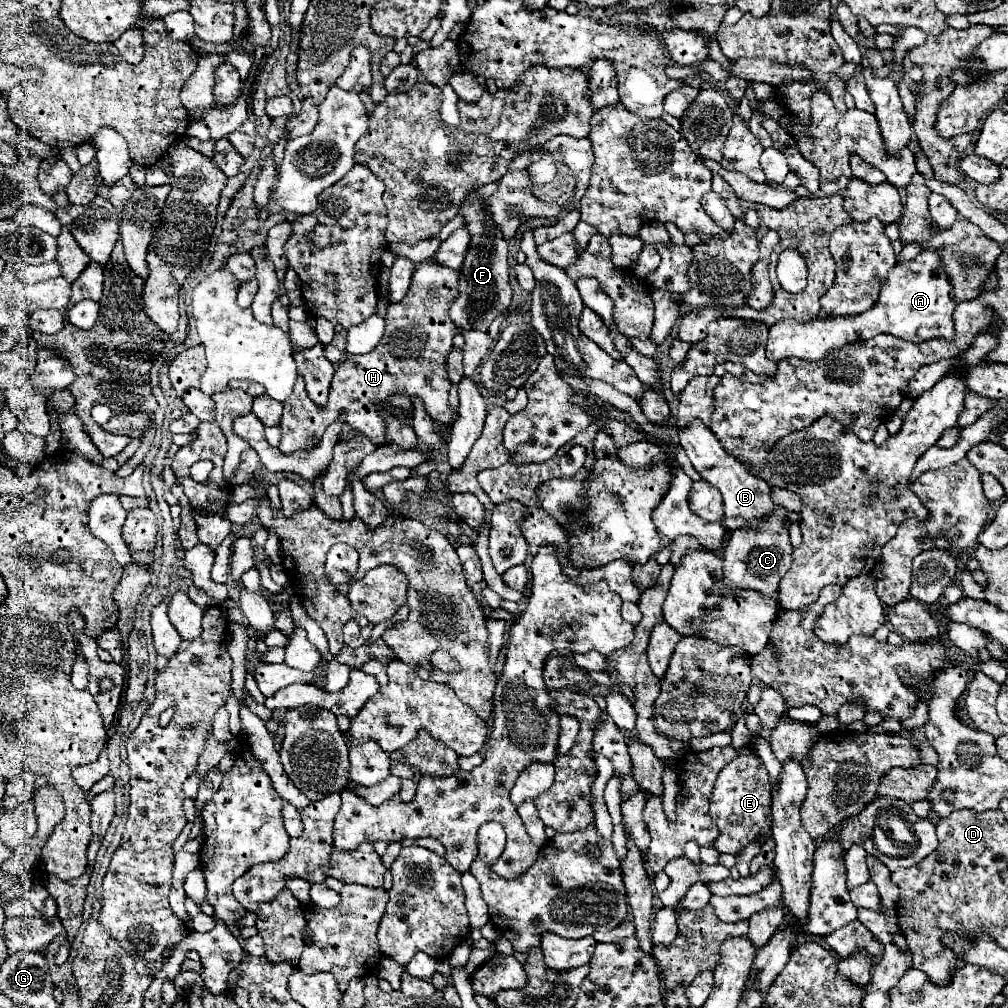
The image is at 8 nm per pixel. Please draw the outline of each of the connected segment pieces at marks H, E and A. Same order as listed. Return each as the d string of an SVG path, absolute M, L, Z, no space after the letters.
M422 262L416 266L414 276L412 276L412 284L408 294L404 296L404 300L400 300L400 304L392 304L388 306L388 314L386 314L386 332L380 338L378 346L364 355L351 355L344 358L344 362L338 364L336 372L334 372L334 380L332 380L332 388L330 388L330 396L328 396L328 404L324 408L320 408L318 404L312 404L312 400L308 398L308 394L304 392L304 380L298 377L294 384L294 392L290 394L290 398L284 402L284 414L280 420L280 430L282 430L282 440L280 440L280 450L282 452L294 452L294 450L312 450L316 446L316 440L322 438L324 430L336 422L338 418L344 418L346 424L350 424L354 430L362 432L364 436L368 436L376 446L386 444L386 420L380 414L380 406L390 398L390 394L408 394L408 396L420 396L420 400L424 402L426 412L432 418L440 418L442 424L454 424L458 412L454 412L448 404L448 390L450 390L450 380L446 374L446 354L448 350L452 350L452 338L456 334L456 326L450 320L450 306L458 296L458 272L444 268L444 266L436 266L432 262Z
M744 750L718 774L710 798L710 816L720 830L720 836L714 842L718 852L738 854L758 834L762 834L766 840L770 838L770 782L766 768L756 754Z
M924 250L910 264L896 264L888 274L878 302L860 316L838 316L814 322L780 320L770 328L766 356L772 362L784 358L820 360L832 350L840 350L846 344L870 340L878 334L890 334L908 342L924 342L932 338L950 338L954 334L952 312L956 310L954 288L944 272L944 264L936 250Z

